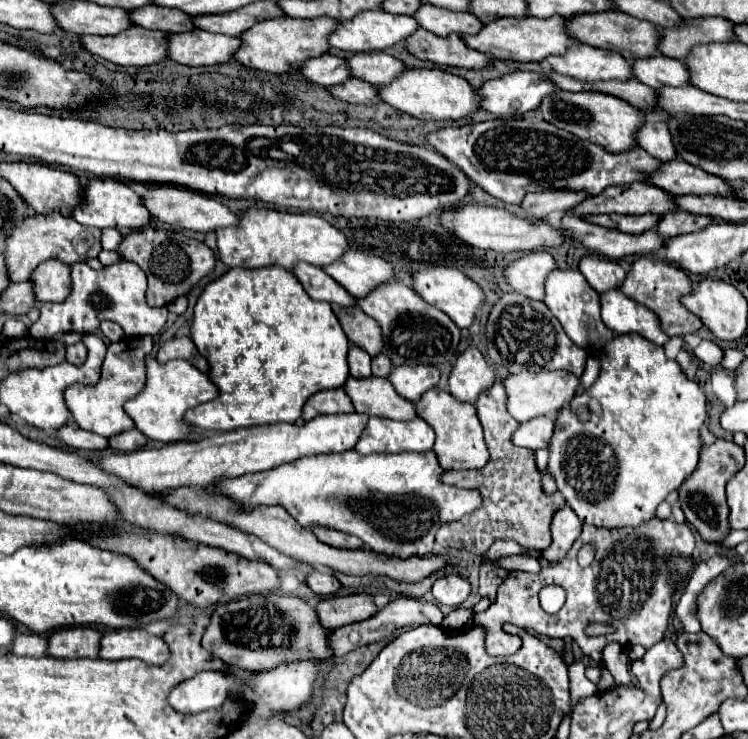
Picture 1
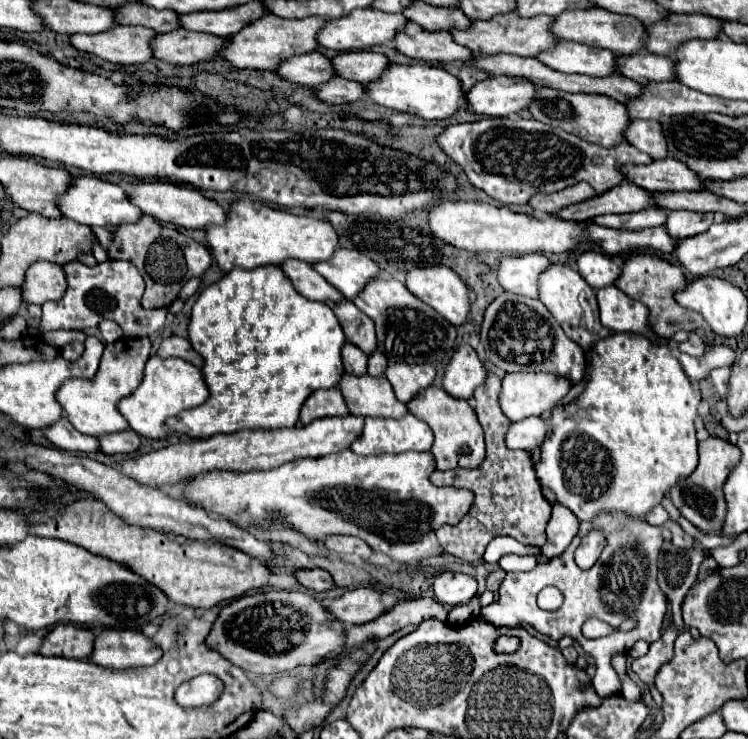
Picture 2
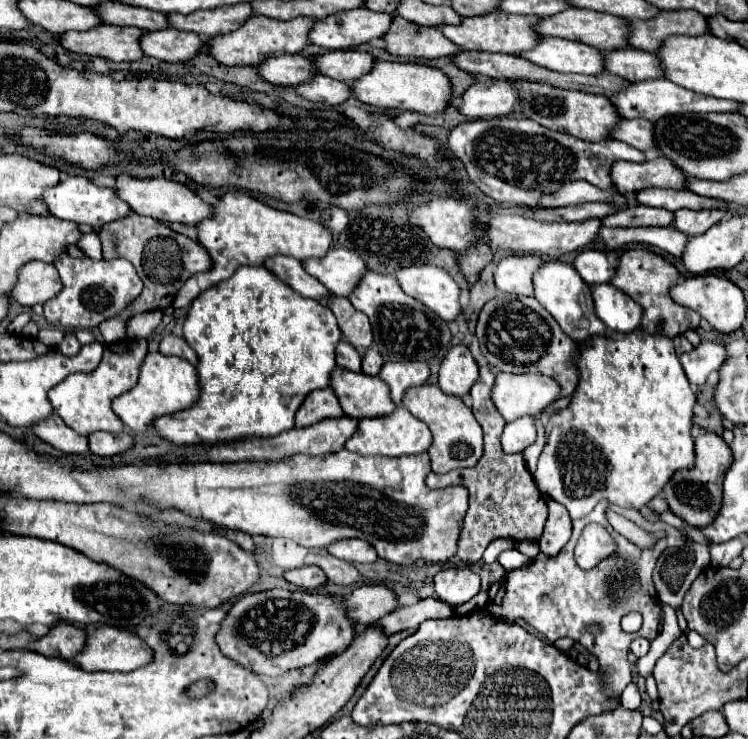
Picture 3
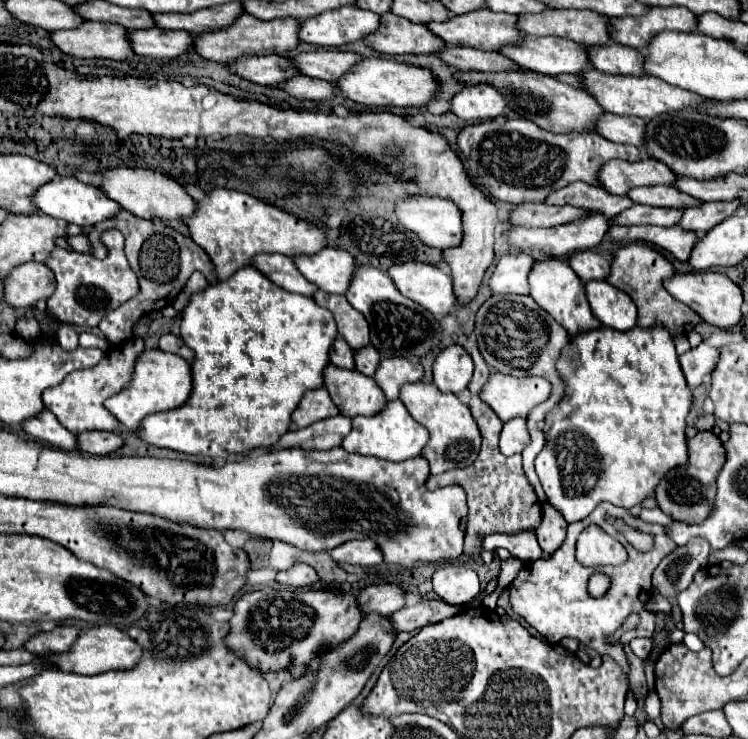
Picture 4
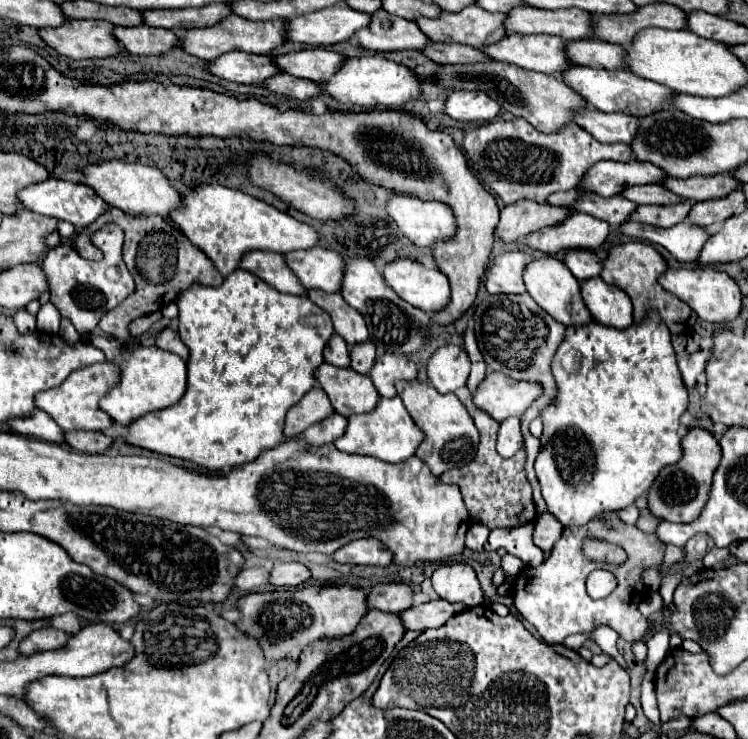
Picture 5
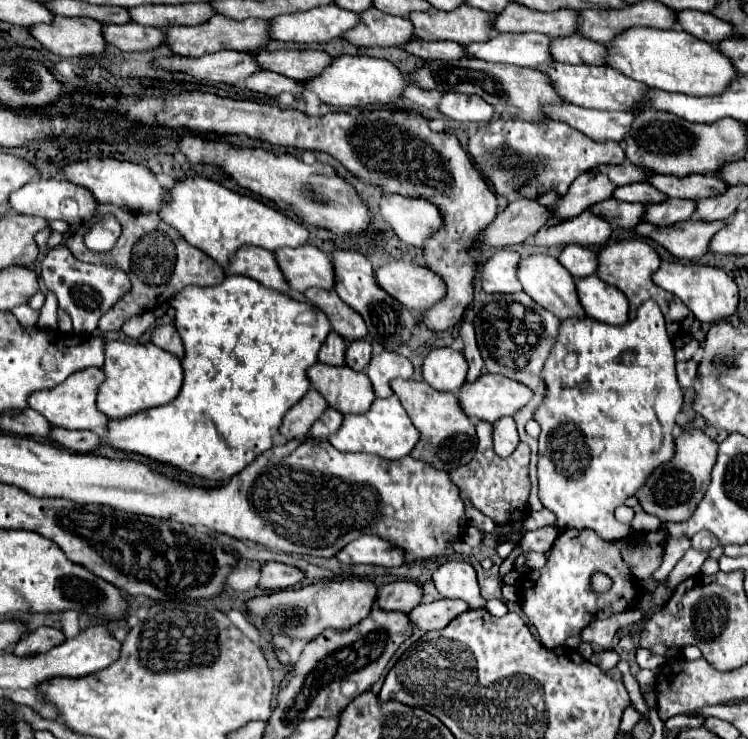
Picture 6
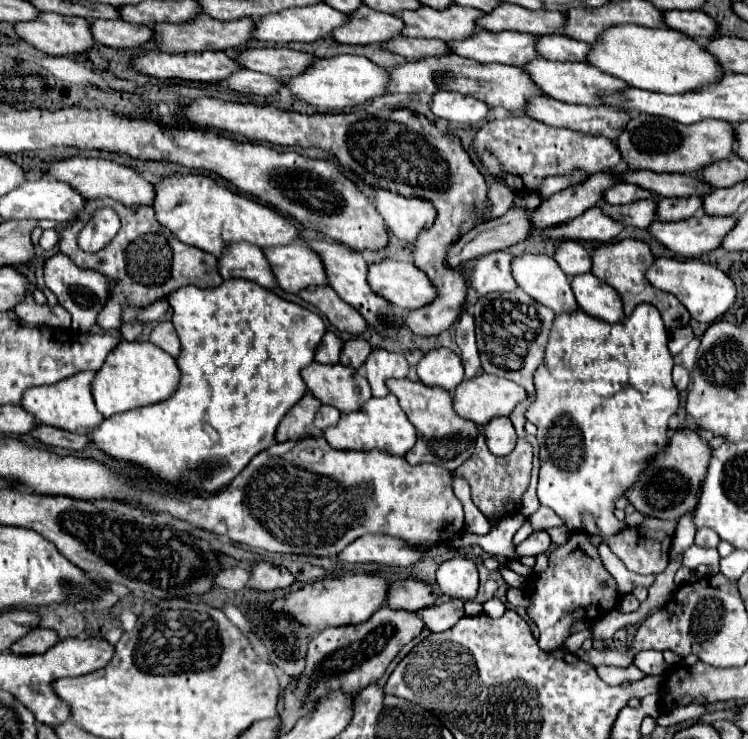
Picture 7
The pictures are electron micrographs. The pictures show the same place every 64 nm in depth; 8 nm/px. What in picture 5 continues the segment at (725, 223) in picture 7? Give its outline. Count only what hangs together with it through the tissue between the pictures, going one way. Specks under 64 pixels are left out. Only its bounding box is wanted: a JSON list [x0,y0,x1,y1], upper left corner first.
[620,220,708,262]

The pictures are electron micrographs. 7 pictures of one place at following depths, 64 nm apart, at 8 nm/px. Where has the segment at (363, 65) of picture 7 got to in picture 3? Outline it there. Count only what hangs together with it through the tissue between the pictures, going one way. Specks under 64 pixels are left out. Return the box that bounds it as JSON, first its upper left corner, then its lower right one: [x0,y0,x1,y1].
[352,62,450,116]

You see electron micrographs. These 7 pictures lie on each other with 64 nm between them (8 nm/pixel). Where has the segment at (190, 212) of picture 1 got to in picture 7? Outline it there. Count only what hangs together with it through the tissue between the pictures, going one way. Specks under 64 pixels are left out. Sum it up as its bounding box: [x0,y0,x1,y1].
[46,158,154,206]

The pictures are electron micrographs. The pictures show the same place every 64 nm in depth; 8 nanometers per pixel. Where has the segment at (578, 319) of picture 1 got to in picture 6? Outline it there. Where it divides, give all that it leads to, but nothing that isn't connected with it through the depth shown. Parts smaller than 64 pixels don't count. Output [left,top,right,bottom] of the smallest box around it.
[518,254,584,320]

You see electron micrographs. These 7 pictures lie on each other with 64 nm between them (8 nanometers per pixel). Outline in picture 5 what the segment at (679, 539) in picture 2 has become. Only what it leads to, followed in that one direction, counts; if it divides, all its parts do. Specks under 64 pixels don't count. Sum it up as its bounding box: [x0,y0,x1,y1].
[514,512,664,644]

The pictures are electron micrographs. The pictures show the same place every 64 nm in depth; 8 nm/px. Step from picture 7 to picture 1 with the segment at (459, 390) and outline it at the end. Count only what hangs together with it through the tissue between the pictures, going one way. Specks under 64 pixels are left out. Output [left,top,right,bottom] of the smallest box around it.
[504,372,580,422]

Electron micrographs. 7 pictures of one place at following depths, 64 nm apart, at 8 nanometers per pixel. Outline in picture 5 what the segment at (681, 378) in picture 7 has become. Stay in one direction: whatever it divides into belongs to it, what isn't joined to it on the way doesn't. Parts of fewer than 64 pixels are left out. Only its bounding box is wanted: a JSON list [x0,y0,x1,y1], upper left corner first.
[678,350,708,388]

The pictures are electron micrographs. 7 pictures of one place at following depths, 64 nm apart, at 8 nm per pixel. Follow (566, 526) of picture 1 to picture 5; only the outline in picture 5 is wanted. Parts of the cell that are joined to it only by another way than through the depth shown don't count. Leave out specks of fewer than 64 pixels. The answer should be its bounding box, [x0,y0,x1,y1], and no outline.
[532,512,562,554]

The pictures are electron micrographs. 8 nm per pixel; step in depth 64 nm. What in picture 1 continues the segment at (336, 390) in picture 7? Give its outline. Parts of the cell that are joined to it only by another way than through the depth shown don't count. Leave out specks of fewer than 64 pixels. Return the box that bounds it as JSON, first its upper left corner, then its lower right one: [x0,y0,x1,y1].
[342,376,416,420]

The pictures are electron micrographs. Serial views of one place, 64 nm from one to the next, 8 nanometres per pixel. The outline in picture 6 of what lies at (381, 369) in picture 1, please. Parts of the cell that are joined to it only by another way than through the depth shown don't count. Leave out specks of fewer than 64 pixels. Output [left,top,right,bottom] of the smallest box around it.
[346,340,372,370]

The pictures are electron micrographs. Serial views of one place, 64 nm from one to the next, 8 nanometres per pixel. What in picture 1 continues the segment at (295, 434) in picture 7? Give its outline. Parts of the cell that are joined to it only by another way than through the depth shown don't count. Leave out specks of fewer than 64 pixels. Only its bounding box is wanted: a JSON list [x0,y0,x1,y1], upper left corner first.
[297,388,354,424]

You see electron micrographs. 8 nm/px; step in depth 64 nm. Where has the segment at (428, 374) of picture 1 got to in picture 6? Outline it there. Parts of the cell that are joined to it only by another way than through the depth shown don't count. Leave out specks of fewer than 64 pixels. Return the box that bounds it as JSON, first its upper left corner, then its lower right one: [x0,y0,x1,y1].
[366,350,412,398]

